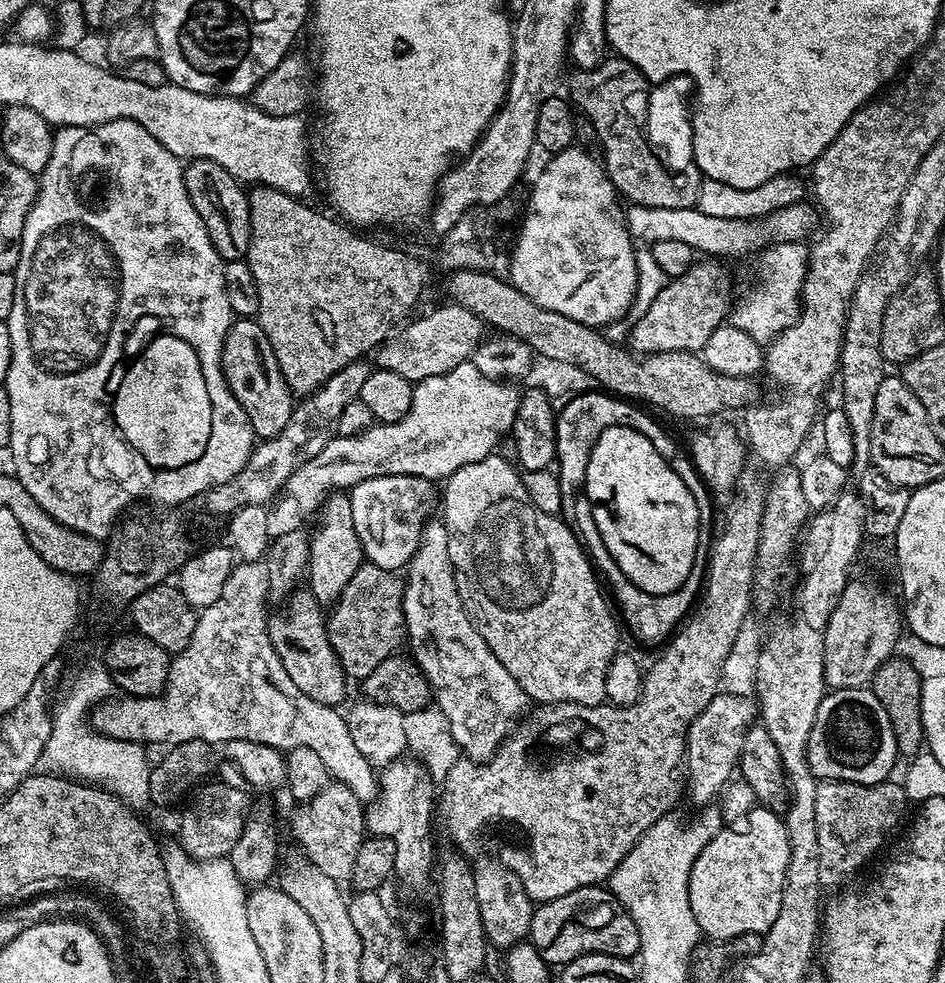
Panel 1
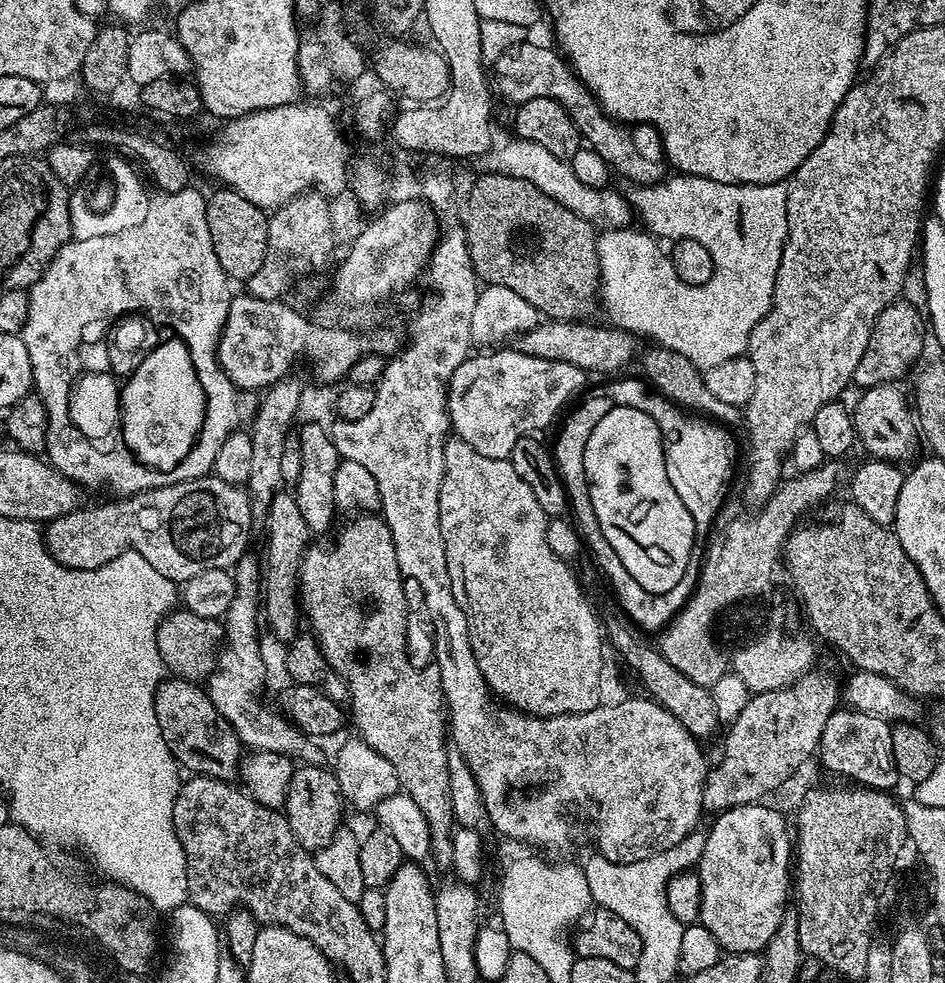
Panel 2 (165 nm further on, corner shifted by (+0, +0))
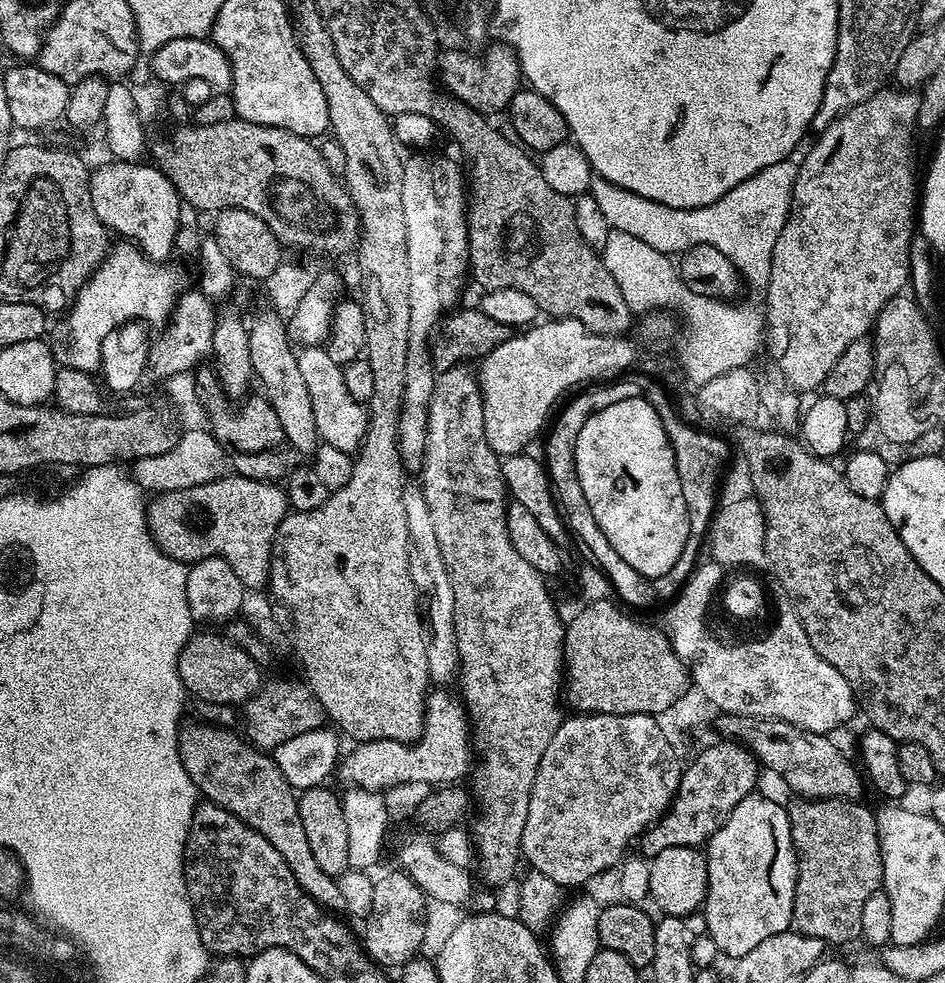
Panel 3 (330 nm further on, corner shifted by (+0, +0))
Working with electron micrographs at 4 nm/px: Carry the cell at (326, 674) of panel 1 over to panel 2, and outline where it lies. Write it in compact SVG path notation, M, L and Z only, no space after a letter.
M278 490L272 496L271 506L266 513L268 519L268 538L264 562L264 589L262 610L273 632L285 640L293 639L299 631L298 622L302 620L302 606L299 599L301 563L312 542L312 533L306 525L306 518L298 507L295 495L288 490Z

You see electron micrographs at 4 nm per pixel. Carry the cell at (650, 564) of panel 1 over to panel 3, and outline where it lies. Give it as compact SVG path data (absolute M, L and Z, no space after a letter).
M643 395L626 398L586 418L576 443L576 469L594 522L602 526L602 534L610 538L618 558L651 580L666 574L682 558L692 517L686 510L662 418Z

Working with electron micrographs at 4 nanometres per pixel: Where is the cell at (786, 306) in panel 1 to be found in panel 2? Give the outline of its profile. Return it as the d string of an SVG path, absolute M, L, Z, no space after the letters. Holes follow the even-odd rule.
M672 174L657 184L641 184L629 189L626 192L628 202L638 220L654 235L665 236L668 242L702 242L702 246L710 250L714 270L710 282L704 282L702 286L684 285L673 268L671 255L667 251L662 252L650 237L630 226L605 229L597 235L596 249L600 270L598 296L601 307L606 307L607 321L613 327L631 332L661 327L656 332L655 343L682 354L682 358L695 360L701 369L745 355L754 326L758 326L760 319L770 310L774 298L778 262L788 237L788 184L782 180L773 184L727 184L701 176ZM675 311L680 312L680 324L668 324L673 320Z

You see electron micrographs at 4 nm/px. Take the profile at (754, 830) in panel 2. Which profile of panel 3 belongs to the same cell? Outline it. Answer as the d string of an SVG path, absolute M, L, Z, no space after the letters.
M753 794L742 798L734 806L726 822L706 845L708 862L708 896L704 900L702 915L706 934L717 944L720 954L737 958L759 946L766 938L781 934L792 924L794 890L796 889L796 851L792 848L792 835L787 807L768 796Z

